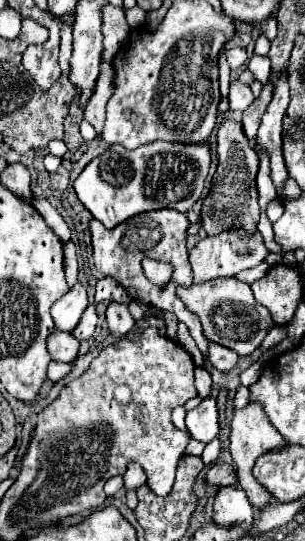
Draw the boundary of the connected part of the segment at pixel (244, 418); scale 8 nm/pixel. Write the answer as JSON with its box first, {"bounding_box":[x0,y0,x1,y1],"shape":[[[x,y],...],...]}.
{"bounding_box":[229,403,287,511],"shape":[[[249,403],[245,405],[243,409],[235,409],[235,415],[233,415],[233,421],[231,421],[231,445],[229,445],[229,451],[231,451],[231,457],[235,461],[235,467],[237,467],[237,475],[239,475],[239,485],[243,491],[247,491],[247,497],[253,505],[255,511],[259,511],[263,505],[267,505],[267,501],[275,501],[271,495],[267,495],[267,489],[263,489],[255,477],[251,475],[251,469],[255,465],[255,459],[261,455],[261,453],[267,453],[271,449],[277,449],[277,447],[285,447],[287,443],[279,437],[279,433],[275,433],[275,427],[267,421],[267,415],[263,411],[263,407],[257,403]]]}

